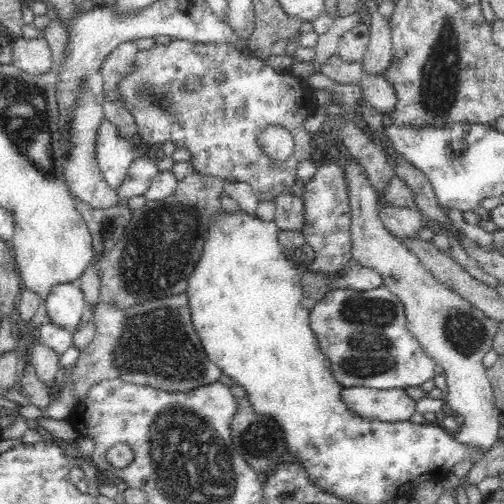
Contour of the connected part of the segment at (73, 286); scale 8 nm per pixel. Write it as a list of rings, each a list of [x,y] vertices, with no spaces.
[[[78,283],[58,284],[48,296],[45,307],[50,320],[70,332],[80,324],[86,301]]]

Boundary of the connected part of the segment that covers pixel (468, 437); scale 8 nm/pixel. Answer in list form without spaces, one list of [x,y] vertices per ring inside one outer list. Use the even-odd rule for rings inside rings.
[[[349,153],[345,157],[340,158],[340,162],[343,165],[343,171],[345,172],[345,180],[347,180],[347,187],[348,187],[348,194],[350,199],[350,206],[351,206],[351,239],[353,242],[352,247],[352,256],[358,260],[359,264],[363,267],[375,270],[378,274],[381,274],[383,284],[390,289],[394,293],[394,295],[398,296],[400,300],[403,302],[405,306],[405,315],[406,315],[406,322],[408,330],[412,333],[412,336],[415,337],[415,340],[419,342],[420,347],[423,349],[423,352],[430,357],[436,365],[441,365],[444,369],[444,374],[447,377],[447,386],[445,388],[444,393],[444,400],[446,404],[446,408],[452,411],[452,414],[460,415],[464,417],[464,424],[459,426],[459,428],[453,433],[454,439],[458,442],[461,442],[465,445],[470,445],[474,448],[477,448],[479,452],[486,452],[486,454],[490,451],[490,448],[497,443],[498,440],[498,430],[500,430],[500,422],[499,422],[499,415],[502,414],[501,411],[495,406],[495,401],[493,397],[493,391],[491,388],[491,384],[486,377],[486,370],[483,366],[483,358],[486,353],[488,353],[492,349],[493,338],[496,335],[496,328],[498,322],[488,318],[481,310],[478,310],[473,304],[470,304],[467,300],[464,300],[462,296],[460,296],[455,290],[448,288],[443,282],[440,282],[435,276],[432,276],[425,268],[420,264],[418,257],[408,250],[408,247],[405,247],[400,239],[396,239],[388,229],[384,228],[383,220],[380,218],[380,211],[378,206],[378,199],[376,199],[377,192],[372,189],[372,183],[370,183],[370,179],[366,176],[366,171],[364,171],[364,167],[352,157]]]

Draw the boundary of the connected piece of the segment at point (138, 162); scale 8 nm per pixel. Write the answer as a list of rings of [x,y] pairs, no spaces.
[[[147,156],[134,159],[124,174],[123,183],[117,190],[121,202],[131,196],[142,196],[149,189],[152,179],[158,173],[156,159]]]

